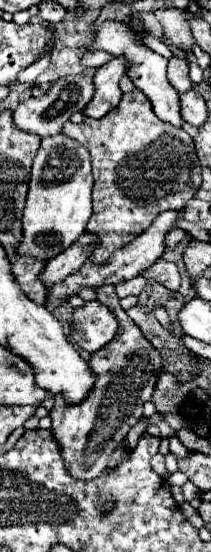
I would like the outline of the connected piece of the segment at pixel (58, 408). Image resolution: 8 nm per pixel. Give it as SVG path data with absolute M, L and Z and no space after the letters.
M100 285L96 295L102 303L116 313L120 321L118 335L100 351L90 355L90 369L96 375L96 383L80 403L66 403L66 399L58 393L54 397L54 407L50 411L52 417L52 433L62 443L62 457L72 477L80 477L90 481L106 469L108 459L126 439L130 427L142 419L142 407L146 401L152 401L158 375L162 373L162 355L152 343L142 335L140 327L126 315L120 307L120 299L116 297L114 285Z

